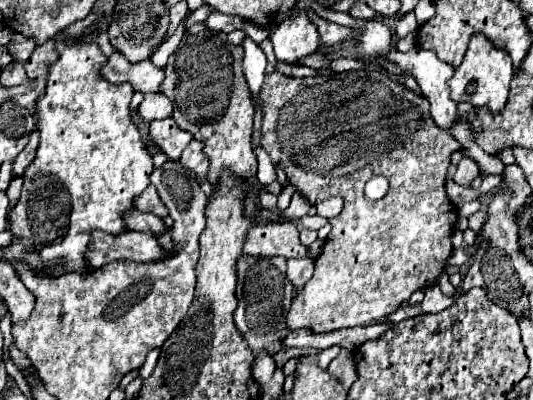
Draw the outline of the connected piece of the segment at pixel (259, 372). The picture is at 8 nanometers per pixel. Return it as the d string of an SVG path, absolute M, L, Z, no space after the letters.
M258 352L254 366L252 366L252 374L254 380L258 380L258 384L266 384L272 380L272 374L276 370L276 364L272 360L272 356L268 352Z

